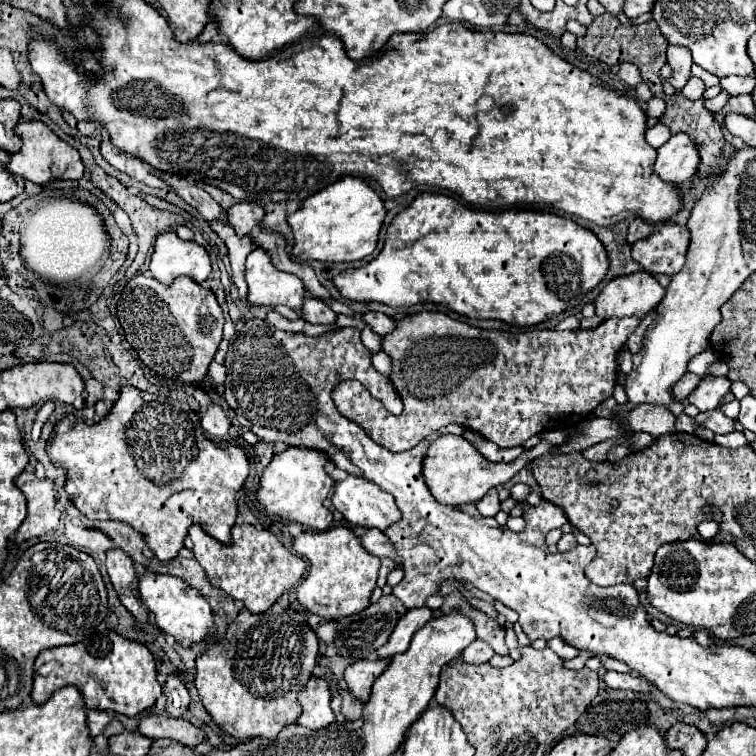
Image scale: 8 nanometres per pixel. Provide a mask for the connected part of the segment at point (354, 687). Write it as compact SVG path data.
M388 658L384 660L356 660L354 664L350 664L344 672L344 680L350 688L350 692L360 698L362 702L366 702L370 698L370 690L374 680L386 670L388 666Z

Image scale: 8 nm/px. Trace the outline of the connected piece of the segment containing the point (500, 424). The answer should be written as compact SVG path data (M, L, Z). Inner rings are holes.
M422 310L404 318L394 318L394 324L396 328L382 336L382 350L392 358L390 380L404 402L404 412L400 416L386 416L386 410L380 410L380 414L352 414L352 398L336 394L336 388L332 390L332 400L338 412L364 428L376 444L392 452L404 452L450 422L484 436L500 448L512 448L522 446L524 440L538 432L554 428L564 430L586 420L598 404L612 396L618 372L616 356L640 320L634 316L608 318L594 330L526 330L522 334L512 334L502 330L480 330L442 312Z

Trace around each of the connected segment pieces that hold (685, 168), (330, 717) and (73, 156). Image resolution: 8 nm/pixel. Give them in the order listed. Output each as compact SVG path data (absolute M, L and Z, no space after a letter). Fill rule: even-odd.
M676 134L658 148L654 170L664 182L682 184L696 172L698 164L700 156L696 144L690 140L688 134Z
M310 678L298 696L302 714L298 718L300 726L310 730L326 728L334 722L334 712L330 708L330 688L324 678Z
M20 120L14 128L16 136L22 138L20 152L10 156L8 170L16 176L22 176L24 180L30 180L34 184L46 184L52 178L64 178L64 180L80 180L84 172L84 164L80 160L80 154L76 148L62 142L46 124L38 120Z

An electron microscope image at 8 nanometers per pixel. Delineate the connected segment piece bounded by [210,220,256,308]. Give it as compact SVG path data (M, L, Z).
M212 220L210 222L210 228L220 236L220 240L224 240L224 244L228 248L228 258L230 258L230 266L232 266L232 278L234 278L234 284L236 284L238 297L246 307L256 306L247 300L248 287L244 278L244 262L246 262L246 256L256 246L250 242L248 236L238 238L236 232L234 232L234 228L230 228L228 224L224 224L220 220Z

